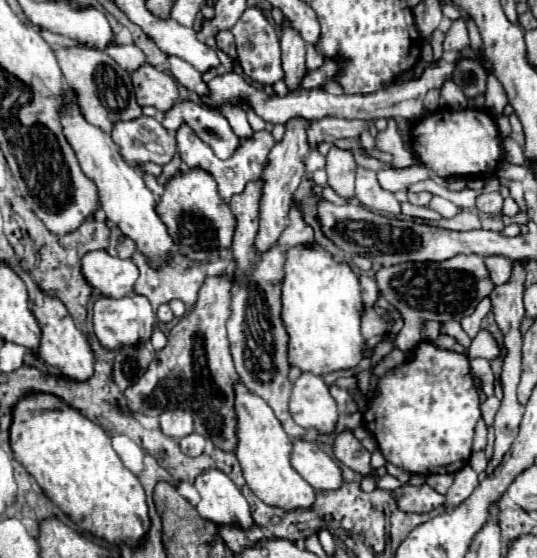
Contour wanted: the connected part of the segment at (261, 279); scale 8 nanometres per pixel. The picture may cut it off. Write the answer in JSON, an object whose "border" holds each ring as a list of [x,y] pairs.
{"border":[[[261,181],[247,183],[241,195],[235,195],[229,203],[237,227],[233,237],[233,255],[237,259],[235,269],[235,287],[233,287],[233,307],[231,319],[227,321],[227,333],[231,343],[231,355],[235,361],[235,371],[245,383],[245,387],[267,401],[275,417],[281,421],[289,437],[303,437],[307,431],[299,427],[289,413],[289,395],[291,383],[287,379],[289,361],[287,361],[287,333],[281,323],[281,281],[283,281],[283,263],[285,251],[293,245],[313,245],[313,229],[307,227],[301,219],[301,213],[291,205],[291,225],[283,231],[279,241],[263,255],[257,255],[253,249],[253,239],[259,225],[259,199],[261,199]]]}

